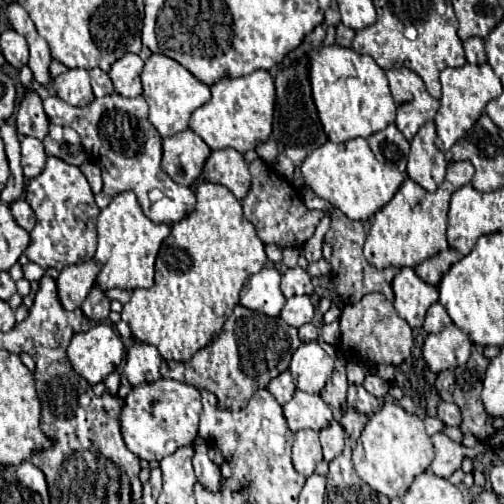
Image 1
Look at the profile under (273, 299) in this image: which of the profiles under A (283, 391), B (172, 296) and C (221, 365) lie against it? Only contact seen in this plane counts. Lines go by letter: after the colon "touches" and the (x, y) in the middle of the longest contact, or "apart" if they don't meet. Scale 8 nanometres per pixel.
A: apart
B: touches (247, 278)
C: touches (258, 311)

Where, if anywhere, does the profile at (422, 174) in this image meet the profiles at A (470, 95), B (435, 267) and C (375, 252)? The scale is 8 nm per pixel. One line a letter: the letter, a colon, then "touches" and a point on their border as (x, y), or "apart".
A: touches (436, 139)
B: apart
C: touches (424, 188)

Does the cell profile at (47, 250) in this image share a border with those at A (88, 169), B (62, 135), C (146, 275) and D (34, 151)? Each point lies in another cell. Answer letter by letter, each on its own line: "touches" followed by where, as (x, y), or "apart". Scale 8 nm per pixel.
A: touches (86, 180)
B: touches (64, 160)
C: touches (96, 234)
D: touches (42, 170)

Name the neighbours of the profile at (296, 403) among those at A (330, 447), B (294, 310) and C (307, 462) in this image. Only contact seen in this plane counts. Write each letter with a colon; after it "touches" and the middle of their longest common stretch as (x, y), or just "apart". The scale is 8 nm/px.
A: touches (326, 427)
B: apart
C: touches (309, 429)

